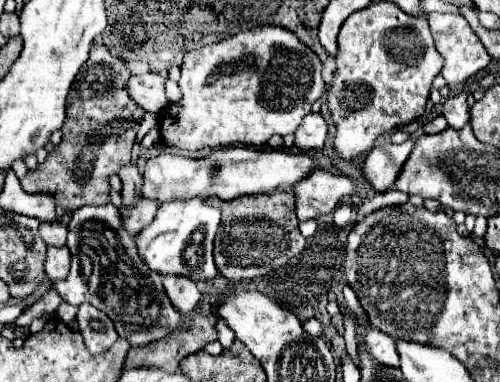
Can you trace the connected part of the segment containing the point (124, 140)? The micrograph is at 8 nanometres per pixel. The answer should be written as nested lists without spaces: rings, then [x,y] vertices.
[[[93,46],[67,96],[67,118],[61,128],[61,144],[47,154],[43,164],[37,164],[35,170],[29,170],[21,178],[25,190],[51,192],[59,214],[77,210],[85,204],[97,206],[109,202],[109,176],[131,162],[133,140],[145,112],[135,106],[127,94],[129,76],[121,58],[111,56],[105,46]]]

